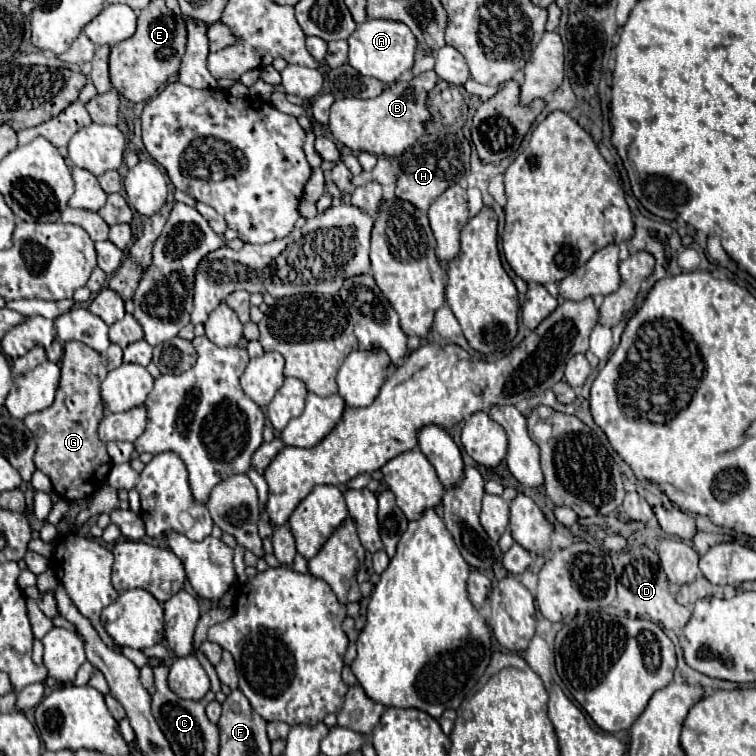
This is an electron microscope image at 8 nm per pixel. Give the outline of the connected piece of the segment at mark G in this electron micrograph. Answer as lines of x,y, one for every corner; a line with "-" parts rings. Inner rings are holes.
70,340
64,346
64,356
60,362
62,378
56,392
56,400
50,408
30,414
24,418
30,428
38,450
34,456
36,468
52,478
54,488
64,488
60,492
66,500
76,500
96,494
104,484
112,468
112,460
106,452
106,444
98,440
98,422
104,416
104,404
100,398
100,382
106,378
106,362
94,348

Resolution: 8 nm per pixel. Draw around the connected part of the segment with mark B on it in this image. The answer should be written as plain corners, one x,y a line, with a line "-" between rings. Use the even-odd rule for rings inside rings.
430,70
422,76
398,80
372,100
358,100
358,98
336,100
330,108
330,132
338,142
342,142
352,152
370,152
384,158
400,156
424,134
424,124
432,120
430,112
424,106
424,98
428,90
434,88
434,84
436,72

